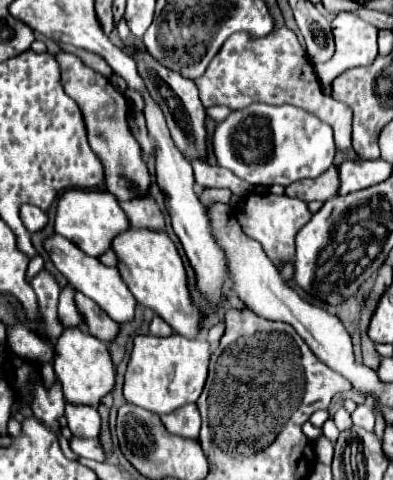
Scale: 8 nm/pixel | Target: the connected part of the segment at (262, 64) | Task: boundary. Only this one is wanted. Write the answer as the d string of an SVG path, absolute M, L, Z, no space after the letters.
M289 28L269 34L267 38L252 39L245 32L232 34L223 44L223 50L219 50L217 58L211 60L211 66L205 70L205 74L195 80L195 84L205 108L223 104L237 110L253 102L291 104L303 108L333 128L339 150L347 152L351 148L351 108L321 92L307 52Z

